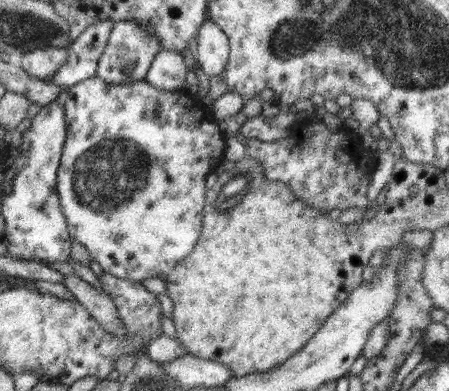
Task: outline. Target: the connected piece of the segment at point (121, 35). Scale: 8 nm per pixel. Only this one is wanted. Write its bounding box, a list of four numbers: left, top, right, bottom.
[96,21,160,84]

